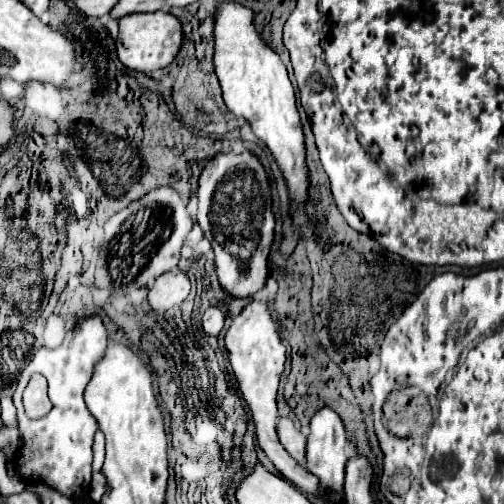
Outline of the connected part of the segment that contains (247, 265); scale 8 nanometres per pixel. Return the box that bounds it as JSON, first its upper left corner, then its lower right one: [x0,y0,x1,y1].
[197,153,275,297]

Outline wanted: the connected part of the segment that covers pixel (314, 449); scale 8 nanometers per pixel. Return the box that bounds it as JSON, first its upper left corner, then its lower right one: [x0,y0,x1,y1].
[307,407,347,501]

